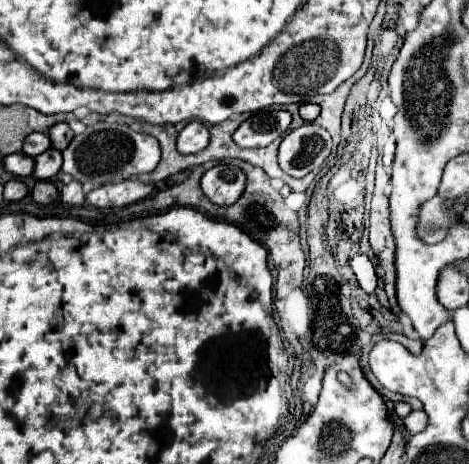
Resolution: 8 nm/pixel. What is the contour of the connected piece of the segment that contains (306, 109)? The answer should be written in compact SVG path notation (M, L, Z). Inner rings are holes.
M303 103L303 105L299 107L299 115L301 115L301 119L305 119L305 121L315 121L317 115L319 115L319 111L321 111L321 107L317 107L315 103Z

